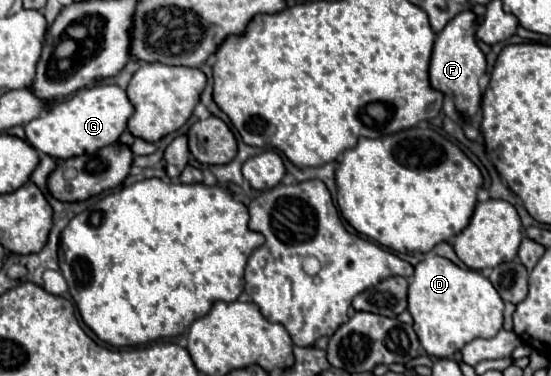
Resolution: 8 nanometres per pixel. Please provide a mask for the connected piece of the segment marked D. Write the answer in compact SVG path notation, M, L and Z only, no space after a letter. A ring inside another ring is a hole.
M429 255L425 257L417 267L415 275L409 283L409 313L413 315L413 329L421 341L421 347L427 351L429 357L437 359L449 359L455 357L469 341L477 337L495 337L499 329L503 327L503 299L499 297L497 289L491 285L487 277L483 277L479 271L471 269L461 269L453 261L439 257L439 255Z

